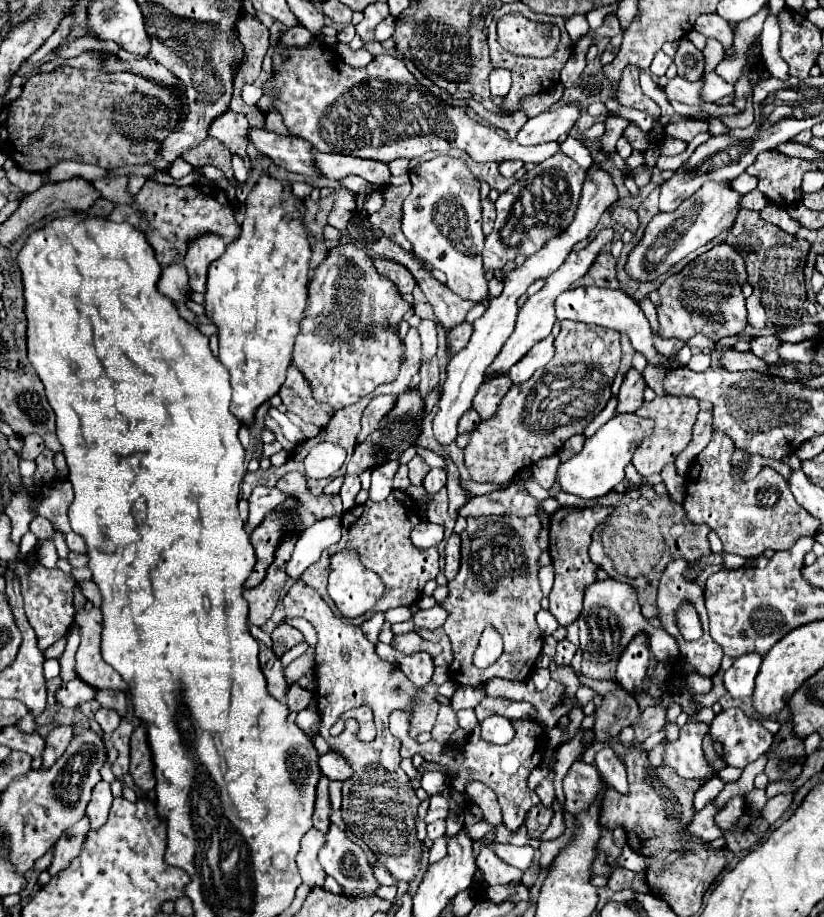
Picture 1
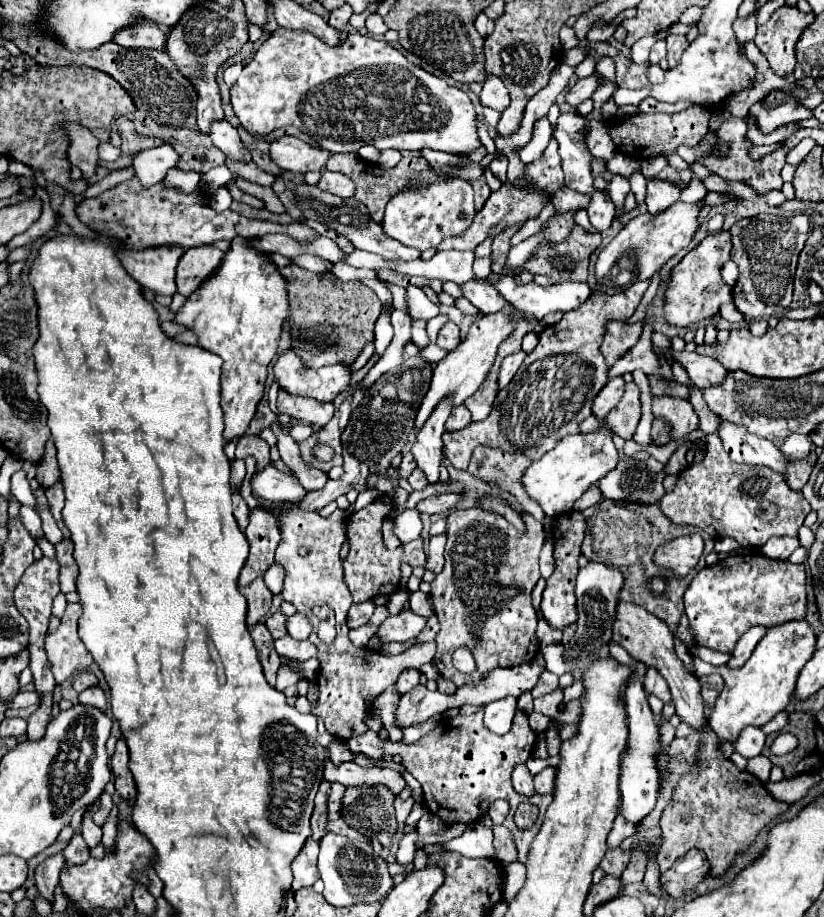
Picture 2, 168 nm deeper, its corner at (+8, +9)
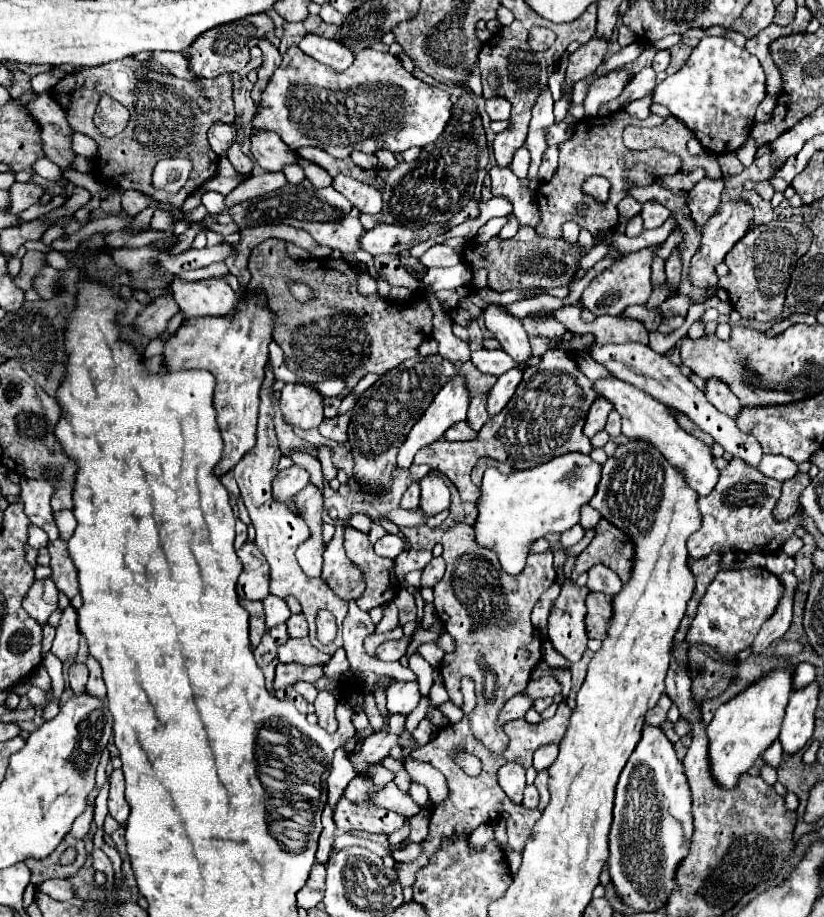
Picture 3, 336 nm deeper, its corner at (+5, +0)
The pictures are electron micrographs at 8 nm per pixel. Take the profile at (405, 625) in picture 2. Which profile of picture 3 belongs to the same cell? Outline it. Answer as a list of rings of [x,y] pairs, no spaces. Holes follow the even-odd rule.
[[[402,637],[398,641],[386,641],[378,645],[376,649],[376,659],[380,661],[398,661],[408,649],[408,637]]]

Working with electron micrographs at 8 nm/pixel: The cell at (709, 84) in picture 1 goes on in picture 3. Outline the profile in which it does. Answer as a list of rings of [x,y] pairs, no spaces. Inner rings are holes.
[[[724,37],[700,39],[698,47],[694,47],[686,65],[674,77],[666,77],[660,85],[656,85],[656,91],[654,91],[654,103],[666,105],[670,109],[670,113],[676,119],[680,119],[694,133],[694,137],[700,141],[700,145],[708,153],[716,153],[716,155],[734,153],[744,145],[744,141],[748,139],[748,135],[754,127],[756,107],[760,105],[760,101],[764,97],[766,97],[764,69],[760,65],[760,61],[754,55],[750,55],[746,49],[736,47],[732,41],[728,41]]]

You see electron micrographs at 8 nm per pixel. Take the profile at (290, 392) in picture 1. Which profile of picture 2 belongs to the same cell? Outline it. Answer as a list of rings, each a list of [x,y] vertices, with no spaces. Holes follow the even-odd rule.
[[[283,388],[279,390],[277,410],[285,412],[297,420],[317,424],[317,426],[325,426],[335,412],[331,402],[317,402],[313,398],[307,398],[307,396],[295,396]]]

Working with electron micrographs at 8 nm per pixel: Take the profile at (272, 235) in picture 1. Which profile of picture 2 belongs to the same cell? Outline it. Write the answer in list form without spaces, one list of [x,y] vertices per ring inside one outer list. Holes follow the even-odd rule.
[[[237,236],[231,242],[231,248],[225,252],[219,268],[203,280],[203,284],[187,298],[185,306],[177,312],[175,322],[185,324],[189,330],[197,332],[199,346],[223,358],[223,374],[221,374],[221,408],[225,414],[225,440],[237,440],[243,432],[247,432],[249,422],[255,414],[257,402],[263,398],[267,368],[277,354],[283,322],[289,316],[289,296],[287,296],[287,278],[279,272],[279,266],[273,262],[271,254],[249,246],[251,240]]]

